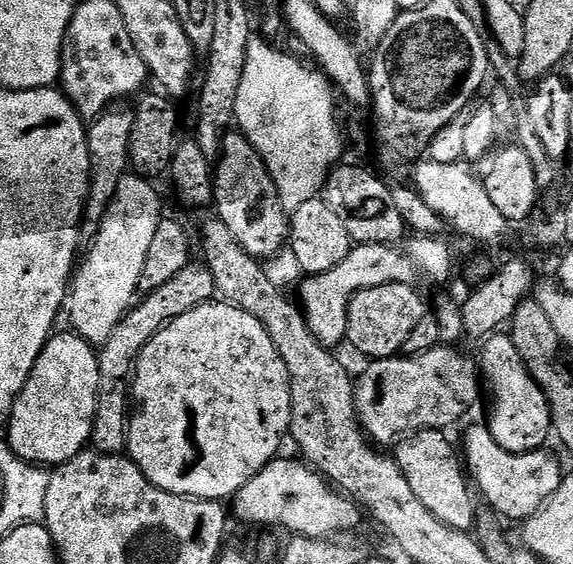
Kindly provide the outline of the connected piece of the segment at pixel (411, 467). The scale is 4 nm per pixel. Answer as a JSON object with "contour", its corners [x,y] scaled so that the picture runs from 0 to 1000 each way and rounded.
{"contour":[[[729,761],[716,766],[691,784],[689,816],[738,899],[745,899],[773,927],[818,941],[827,936],[829,918],[834,915],[832,902],[825,897],[827,876],[799,798],[796,803],[789,785],[775,773],[778,770],[766,761]]]}

